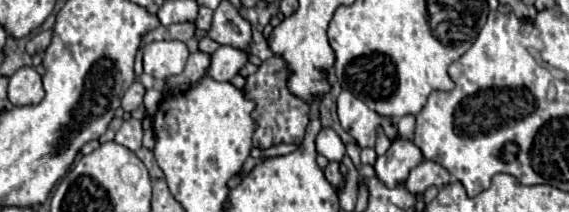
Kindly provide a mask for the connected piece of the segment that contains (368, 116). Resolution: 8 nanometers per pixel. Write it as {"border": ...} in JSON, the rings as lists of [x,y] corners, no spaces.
{"border":[[[343,90],[337,98],[337,112],[339,112],[339,122],[343,130],[355,138],[359,148],[375,146],[377,128],[383,128],[389,140],[397,138],[397,126],[393,124],[391,118],[383,118],[375,114],[347,90]]]}

